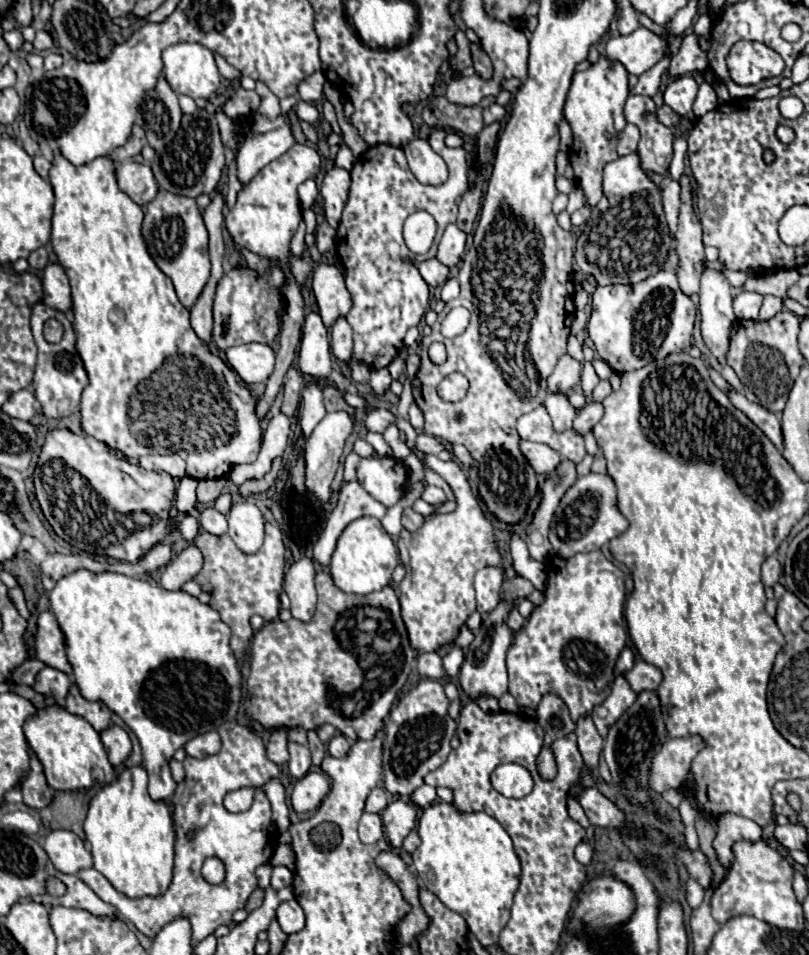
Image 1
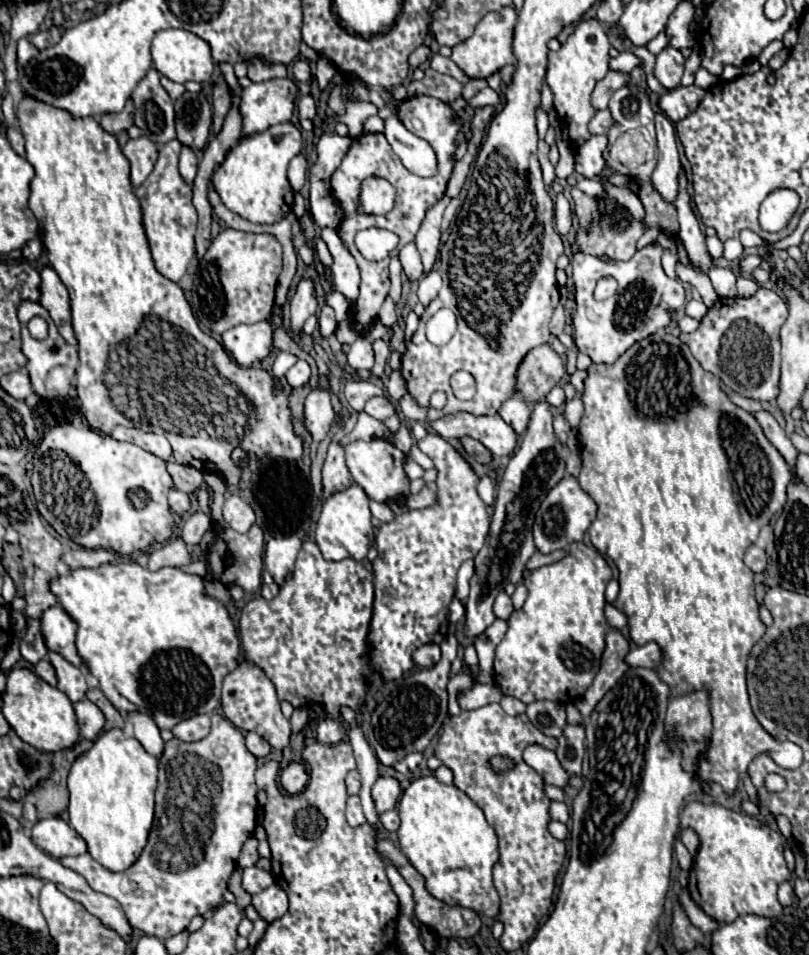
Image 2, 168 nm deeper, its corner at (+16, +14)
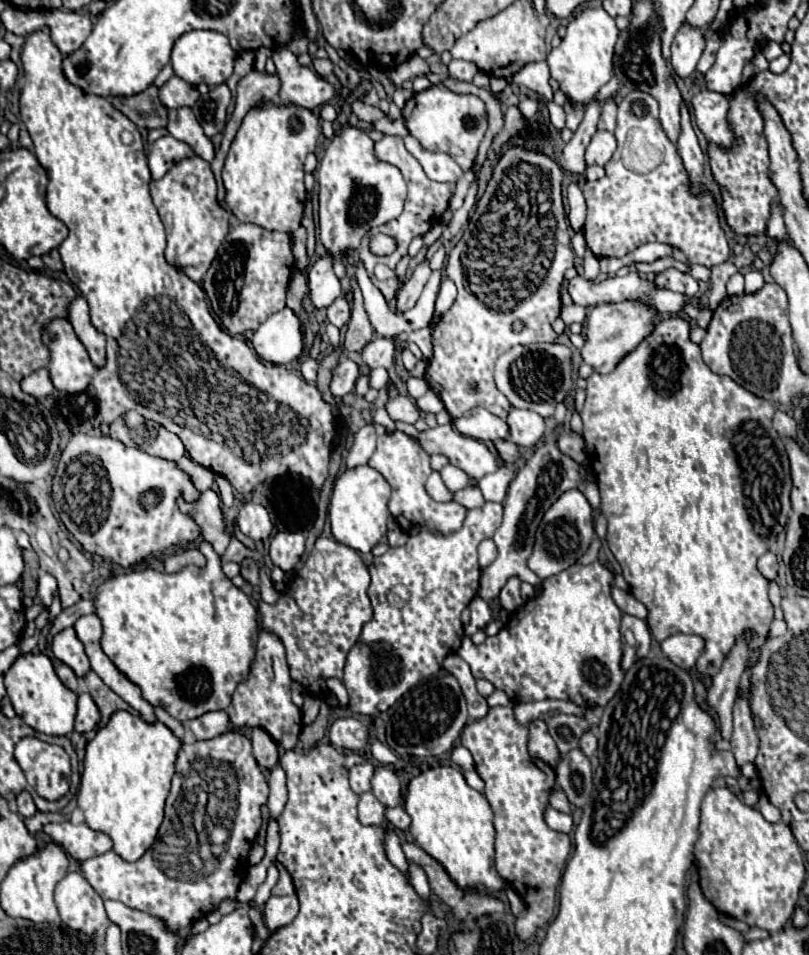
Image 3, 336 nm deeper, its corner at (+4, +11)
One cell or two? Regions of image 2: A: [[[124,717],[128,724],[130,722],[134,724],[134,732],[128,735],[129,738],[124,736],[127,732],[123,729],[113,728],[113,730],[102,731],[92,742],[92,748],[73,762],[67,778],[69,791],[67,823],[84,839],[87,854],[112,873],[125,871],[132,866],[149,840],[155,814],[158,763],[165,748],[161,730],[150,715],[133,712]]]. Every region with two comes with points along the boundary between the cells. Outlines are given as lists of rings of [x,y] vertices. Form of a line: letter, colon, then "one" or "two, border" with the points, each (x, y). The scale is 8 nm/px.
A: two, border (131, 735), (150, 754), (158, 759)

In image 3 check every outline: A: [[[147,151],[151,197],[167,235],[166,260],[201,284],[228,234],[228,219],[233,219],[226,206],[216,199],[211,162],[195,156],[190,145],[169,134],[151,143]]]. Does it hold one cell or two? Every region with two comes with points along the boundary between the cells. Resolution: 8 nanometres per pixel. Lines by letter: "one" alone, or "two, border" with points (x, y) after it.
A: two, border (194, 156), (177, 161), (159, 179), (151, 180)

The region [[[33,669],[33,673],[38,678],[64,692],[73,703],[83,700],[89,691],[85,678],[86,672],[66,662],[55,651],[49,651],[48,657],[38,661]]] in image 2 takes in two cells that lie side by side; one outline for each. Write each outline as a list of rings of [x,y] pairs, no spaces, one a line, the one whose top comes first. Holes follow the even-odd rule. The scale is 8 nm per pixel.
[[[49,651],[49,662],[54,668],[57,685],[61,692],[64,692],[73,703],[80,702],[86,697],[89,686],[86,683],[86,672],[81,668],[72,666],[72,663],[66,662],[62,656],[56,654],[55,651]]]
[[[49,657],[42,658],[34,665],[33,673],[38,676],[38,678],[44,680],[44,682],[50,684],[50,686],[55,687],[57,685],[57,678],[52,667],[52,663],[49,662]]]

